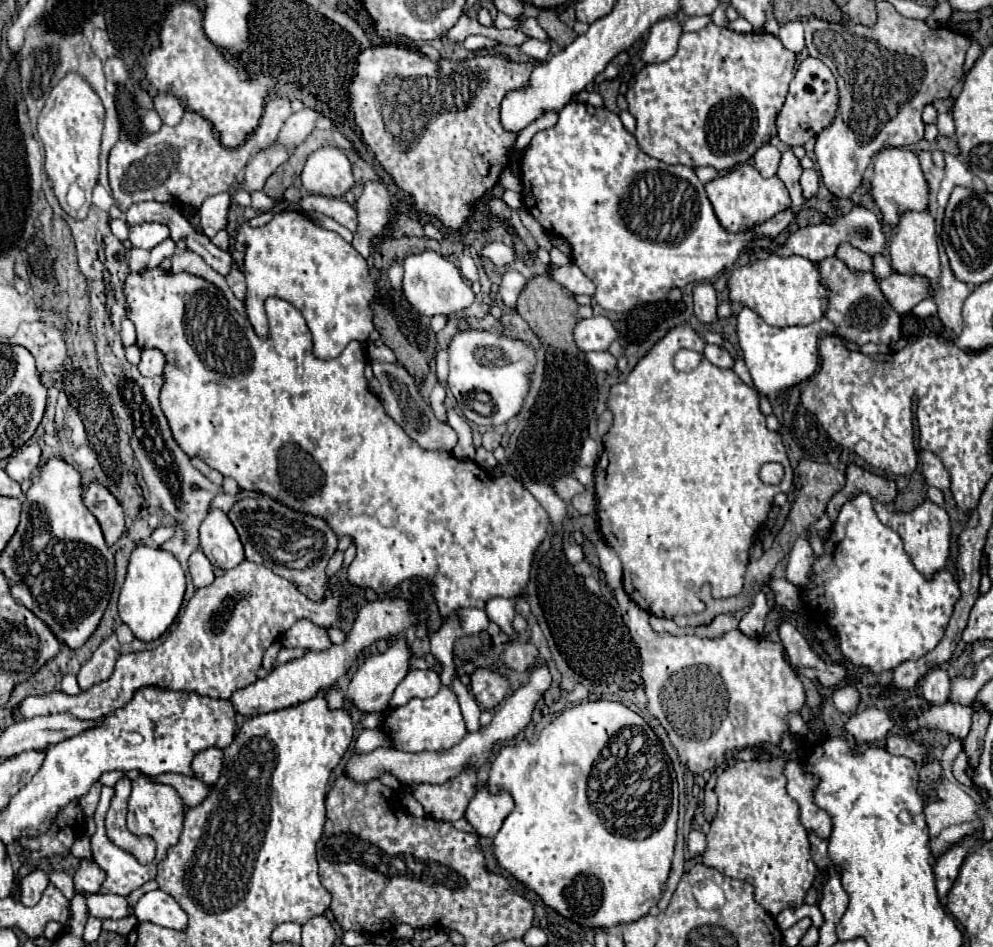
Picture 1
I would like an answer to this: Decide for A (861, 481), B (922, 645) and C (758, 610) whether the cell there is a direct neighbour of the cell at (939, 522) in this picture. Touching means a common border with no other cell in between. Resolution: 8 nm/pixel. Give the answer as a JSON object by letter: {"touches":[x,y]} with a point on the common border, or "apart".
{"A":{"touches":[881,502]},"B":{"touches":[903,544]},"C":"apart"}

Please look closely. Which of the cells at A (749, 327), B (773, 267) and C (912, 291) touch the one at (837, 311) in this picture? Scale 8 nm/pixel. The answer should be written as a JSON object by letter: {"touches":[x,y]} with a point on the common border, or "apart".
{"A":{"touches":[828,319]},"B":{"touches":[823,286]},"C":{"touches":[886,299]}}

